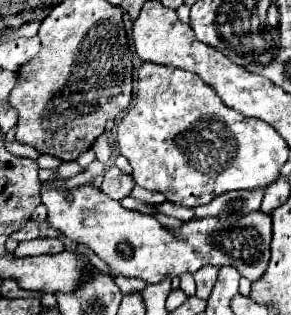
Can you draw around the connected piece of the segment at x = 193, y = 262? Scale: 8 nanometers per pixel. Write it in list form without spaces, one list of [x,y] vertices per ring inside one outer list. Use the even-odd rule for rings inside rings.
[[[44,185],[40,197],[48,209],[50,225],[76,245],[94,251],[110,267],[112,275],[158,283],[166,275],[178,277],[184,271],[194,273],[204,265],[232,265],[242,277],[256,281],[268,265],[272,219],[262,211],[228,223],[220,223],[218,219],[190,219],[178,231],[168,231],[154,215],[126,209],[94,185],[80,185],[74,189]]]

